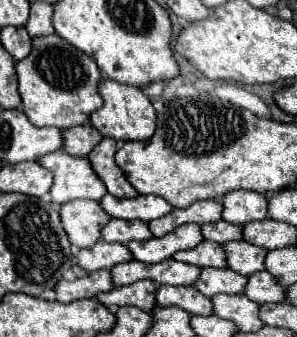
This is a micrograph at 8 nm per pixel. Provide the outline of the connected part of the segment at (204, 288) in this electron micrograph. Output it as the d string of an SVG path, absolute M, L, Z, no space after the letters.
M203 268L195 288L207 298L215 294L241 294L247 284L247 278L233 272L231 268Z

